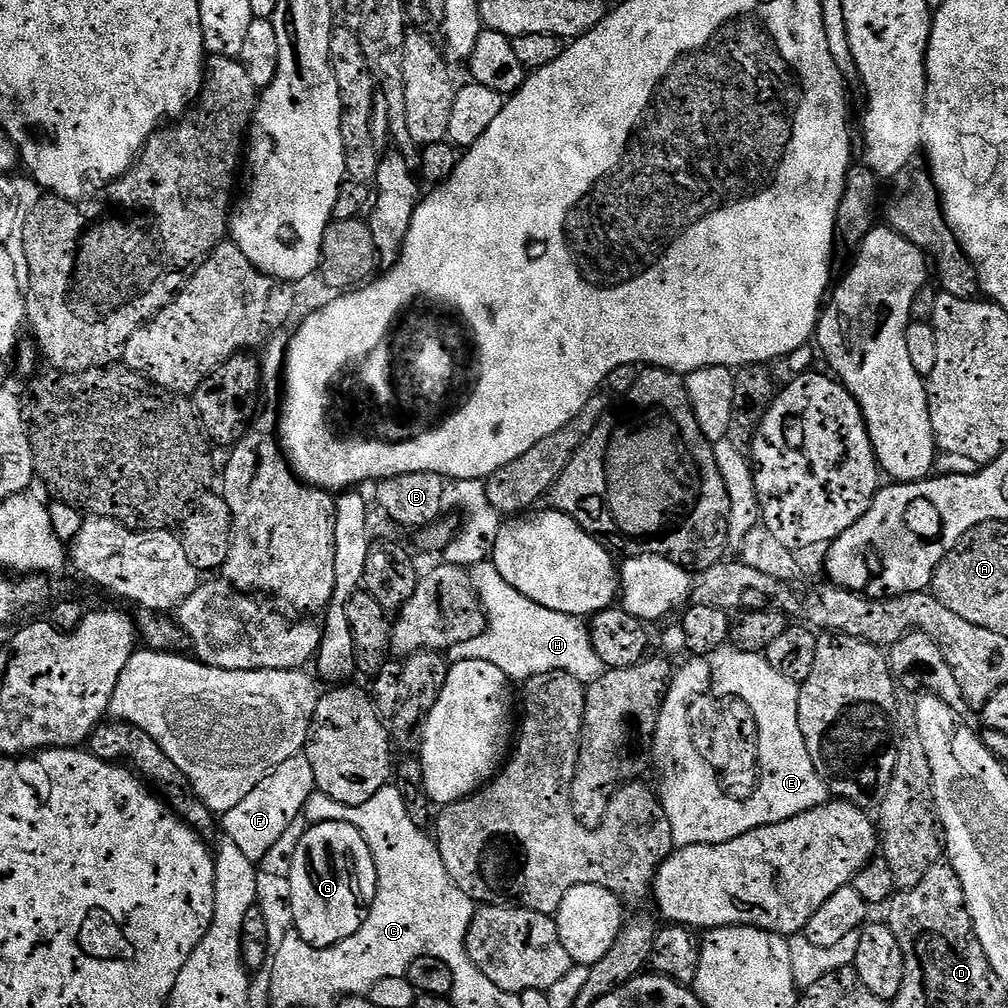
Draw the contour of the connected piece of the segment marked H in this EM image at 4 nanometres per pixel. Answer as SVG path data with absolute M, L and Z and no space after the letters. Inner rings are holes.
M491 562L472 566L470 575L474 590L480 596L480 605L484 607L484 615L488 617L488 625L478 638L470 638L470 642L462 642L458 646L447 649L446 659L449 665L467 660L494 662L494 666L498 666L504 672L514 676L516 672L515 679L520 682L534 678L538 674L565 672L578 678L585 686L595 682L605 672L602 658L598 658L598 650L594 650L589 625L583 619L547 609L545 606L540 606L538 602L531 601L510 586Z

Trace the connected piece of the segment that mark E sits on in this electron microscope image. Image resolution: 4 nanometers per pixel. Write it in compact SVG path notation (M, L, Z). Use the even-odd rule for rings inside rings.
M725 646L720 648L710 657L712 666L712 688L723 688L730 690L731 693L737 693L739 697L743 697L744 700L748 700L752 708L755 708L753 712L754 731L756 730L756 744L760 747L760 785L756 788L756 793L753 796L748 797L746 800L735 800L735 797L731 795L727 798L710 798L708 796L720 796L720 794L710 794L710 792L696 792L696 786L694 786L694 754L696 752L688 752L687 746L694 745L693 734L692 734L692 723L689 719L684 718L684 703L680 698L680 682L675 677L672 677L671 686L668 688L667 697L664 699L663 708L659 714L658 726L655 728L655 738L652 743L652 762L653 765L660 769L660 788L658 787L658 795L661 800L663 808L666 810L667 817L670 818L671 822L671 836L672 843L675 847L685 848L690 845L718 845L725 844L728 841L732 841L736 837L741 837L742 834L749 833L752 829L760 829L762 826L766 825L776 825L778 822L786 822L790 818L794 818L798 814L806 814L806 810L814 810L818 806L829 803L830 793L826 782L818 774L818 770L814 770L814 762L810 758L810 750L806 750L806 738L802 738L802 726L798 722L798 698L800 697L800 685L796 684L790 678L786 678L778 670L774 670L774 666L770 666L767 663L760 662L760 664L736 664L732 668L732 655L734 655L733 649L731 647ZM677 751L676 756L680 758L686 758L688 754L688 764L682 764L682 766L688 767L688 770L678 770L678 767L672 766L672 754Z

